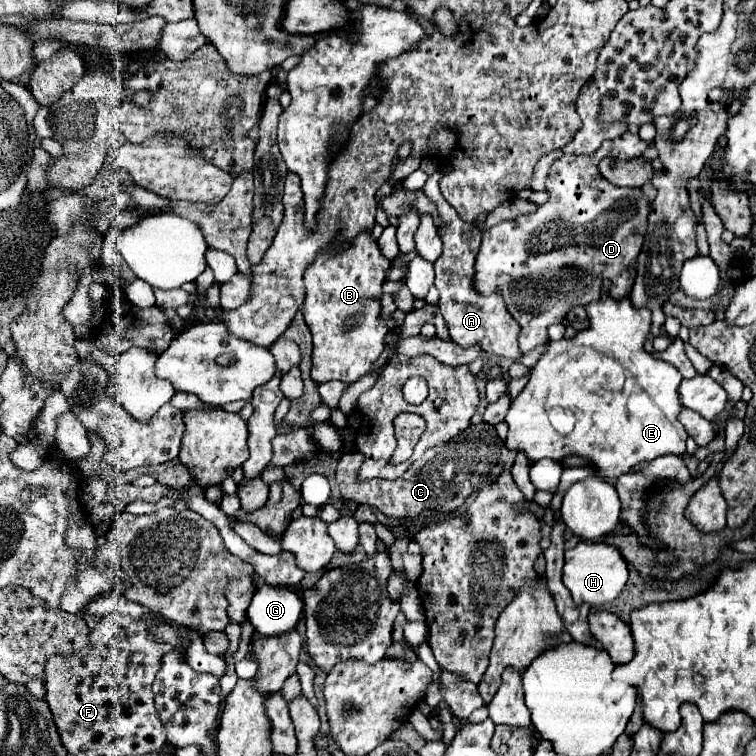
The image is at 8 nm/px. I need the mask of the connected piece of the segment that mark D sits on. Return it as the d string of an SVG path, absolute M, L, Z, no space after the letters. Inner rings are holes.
M626 131L616 139L604 141L594 155L562 155L552 163L550 175L546 179L546 203L542 203L534 213L524 213L516 219L502 221L482 233L482 245L474 263L474 289L480 295L492 295L494 291L498 291L504 297L510 315L522 327L520 347L524 353L530 353L538 345L546 343L548 327L554 323L562 323L572 307L586 307L588 303L598 301L604 281L610 281L608 293L612 299L624 299L632 291L632 283L636 277L636 259L642 249L652 203L640 189L616 187L608 183L600 175L598 163L604 157L640 157L648 145L650 143L642 141L640 135L632 135Z

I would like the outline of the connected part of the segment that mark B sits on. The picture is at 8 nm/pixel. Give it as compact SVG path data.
M366 231L366 235L358 235L342 255L330 255L326 251L306 269L306 299L302 313L312 333L314 383L320 385L338 379L350 385L366 375L384 351L382 339L388 327L380 317L380 309L388 267L390 261L382 257L378 243L370 237L370 231Z

